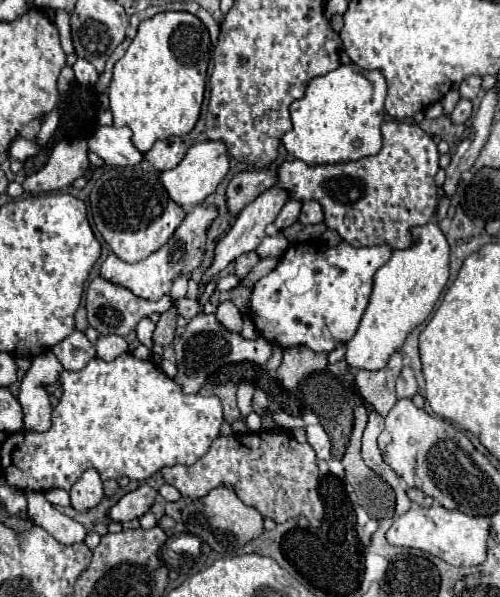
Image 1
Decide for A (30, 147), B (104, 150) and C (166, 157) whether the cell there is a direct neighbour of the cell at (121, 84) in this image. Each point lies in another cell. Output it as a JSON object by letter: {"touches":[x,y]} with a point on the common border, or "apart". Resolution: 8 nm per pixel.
{"A":"apart","B":{"touches":[130,137]},"C":{"touches":[161,139]}}

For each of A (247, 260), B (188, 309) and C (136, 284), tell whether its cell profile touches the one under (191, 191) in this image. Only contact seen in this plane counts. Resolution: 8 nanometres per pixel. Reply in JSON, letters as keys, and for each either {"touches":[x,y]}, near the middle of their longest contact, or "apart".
{"A":"apart","B":"apart","C":{"touches":[195,205]}}

